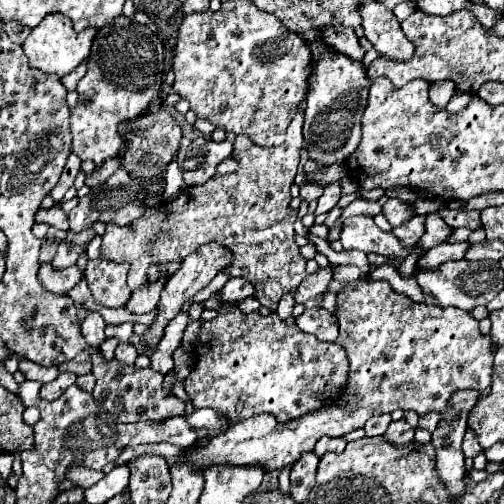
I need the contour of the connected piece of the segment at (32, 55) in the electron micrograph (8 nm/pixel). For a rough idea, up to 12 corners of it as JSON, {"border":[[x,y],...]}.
{"border":[[48,14],[24,40],[32,68],[64,78],[88,58],[96,28]]}

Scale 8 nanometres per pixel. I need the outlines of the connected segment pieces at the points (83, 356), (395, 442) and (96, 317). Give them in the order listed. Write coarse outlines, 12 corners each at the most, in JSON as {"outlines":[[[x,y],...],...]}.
{"outlines":[[[88,352],[58,366],[60,372],[88,374],[92,358]],[[404,418],[390,422],[384,440],[406,446],[414,438]],[[88,312],[82,336],[92,348],[106,340],[106,322],[98,312]]]}

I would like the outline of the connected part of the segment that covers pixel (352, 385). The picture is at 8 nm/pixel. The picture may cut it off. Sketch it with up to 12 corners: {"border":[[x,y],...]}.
{"border":[[384,280],[338,292],[344,398],[258,414],[176,462],[292,466],[374,414],[442,414],[490,388],[470,312]]}

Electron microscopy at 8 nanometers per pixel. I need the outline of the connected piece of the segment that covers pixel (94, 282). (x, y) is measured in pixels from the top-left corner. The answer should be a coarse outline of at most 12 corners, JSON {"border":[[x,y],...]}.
{"border":[[88,260],[84,278],[92,298],[124,306],[128,266]]}

